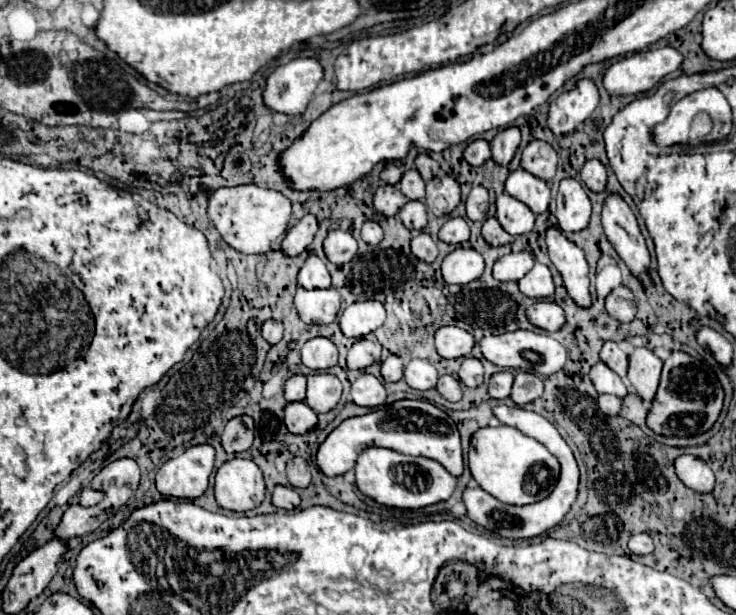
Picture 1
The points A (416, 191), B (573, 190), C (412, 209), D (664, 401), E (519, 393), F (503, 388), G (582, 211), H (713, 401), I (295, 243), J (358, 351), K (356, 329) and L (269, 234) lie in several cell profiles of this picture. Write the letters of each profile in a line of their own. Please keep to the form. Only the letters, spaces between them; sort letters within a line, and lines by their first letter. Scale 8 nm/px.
A
B G
C
D H
E
F
I
J
K
L

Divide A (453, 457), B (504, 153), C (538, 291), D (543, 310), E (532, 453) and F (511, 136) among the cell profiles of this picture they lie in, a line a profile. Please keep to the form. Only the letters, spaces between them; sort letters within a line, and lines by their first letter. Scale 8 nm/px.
A
B F
C
D
E

